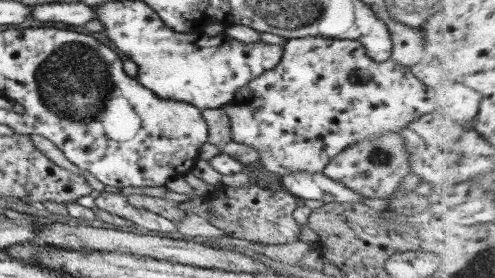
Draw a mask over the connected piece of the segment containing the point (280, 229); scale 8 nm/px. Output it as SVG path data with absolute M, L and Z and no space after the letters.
M222 184L214 190L214 195L216 197L212 197L211 194L207 196L208 205L212 207L216 216L211 223L221 228L227 239L231 235L267 245L286 244L298 240L300 224L293 217L293 212L300 206L301 201L287 190L274 190L254 184L245 187Z

